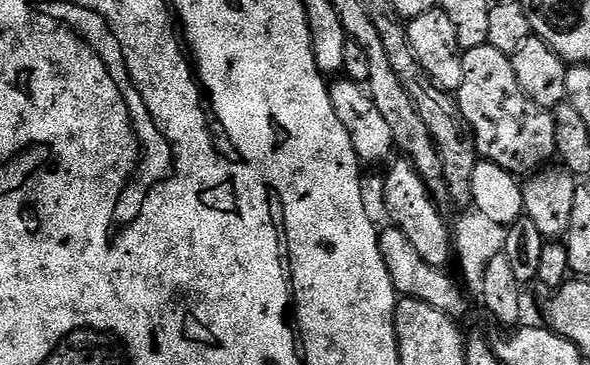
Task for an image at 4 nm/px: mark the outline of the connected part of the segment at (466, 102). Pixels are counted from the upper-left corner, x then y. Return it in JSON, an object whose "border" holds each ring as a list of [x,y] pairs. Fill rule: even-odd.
{"border":[[[492,44],[466,49],[463,69],[465,78],[461,78],[457,99],[461,114],[465,114],[475,135],[480,157],[516,174],[531,174],[542,169],[550,161],[547,159],[556,155],[554,111],[537,106],[537,102],[521,90],[521,82],[517,82],[517,74],[513,74],[511,57],[501,54]]]}

